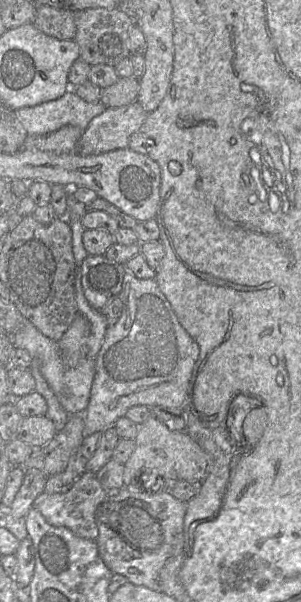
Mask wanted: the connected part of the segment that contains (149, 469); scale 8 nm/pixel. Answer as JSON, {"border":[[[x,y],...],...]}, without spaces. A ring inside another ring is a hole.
{"border":[[[153,414],[145,422],[139,425],[138,434],[135,438],[135,450],[124,464],[123,484],[124,487],[137,486],[137,482],[142,480],[142,489],[148,492],[170,491],[179,481],[202,481],[210,467],[210,458],[199,444],[185,431],[172,431]],[[156,471],[164,471],[163,478],[155,476],[149,480],[149,475],[154,475]]]}

